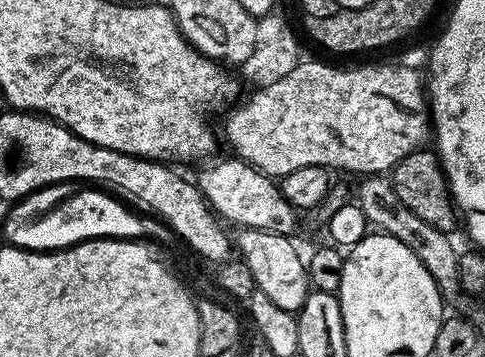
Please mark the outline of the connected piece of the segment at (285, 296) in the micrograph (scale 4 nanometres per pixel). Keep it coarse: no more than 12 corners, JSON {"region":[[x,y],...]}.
{"region":[[239,228],[257,292],[297,314],[312,291],[285,233]]}

